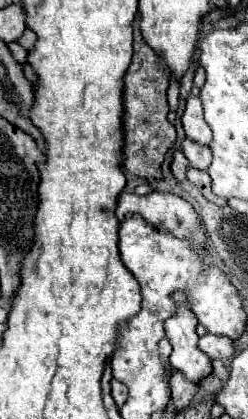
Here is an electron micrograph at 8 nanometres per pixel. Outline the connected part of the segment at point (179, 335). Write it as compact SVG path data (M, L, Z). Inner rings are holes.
M177 294L177 314L165 322L165 334L173 344L173 352L169 356L171 366L179 370L187 380L201 384L211 372L211 360L197 348L197 318L193 318L187 308L185 296Z

